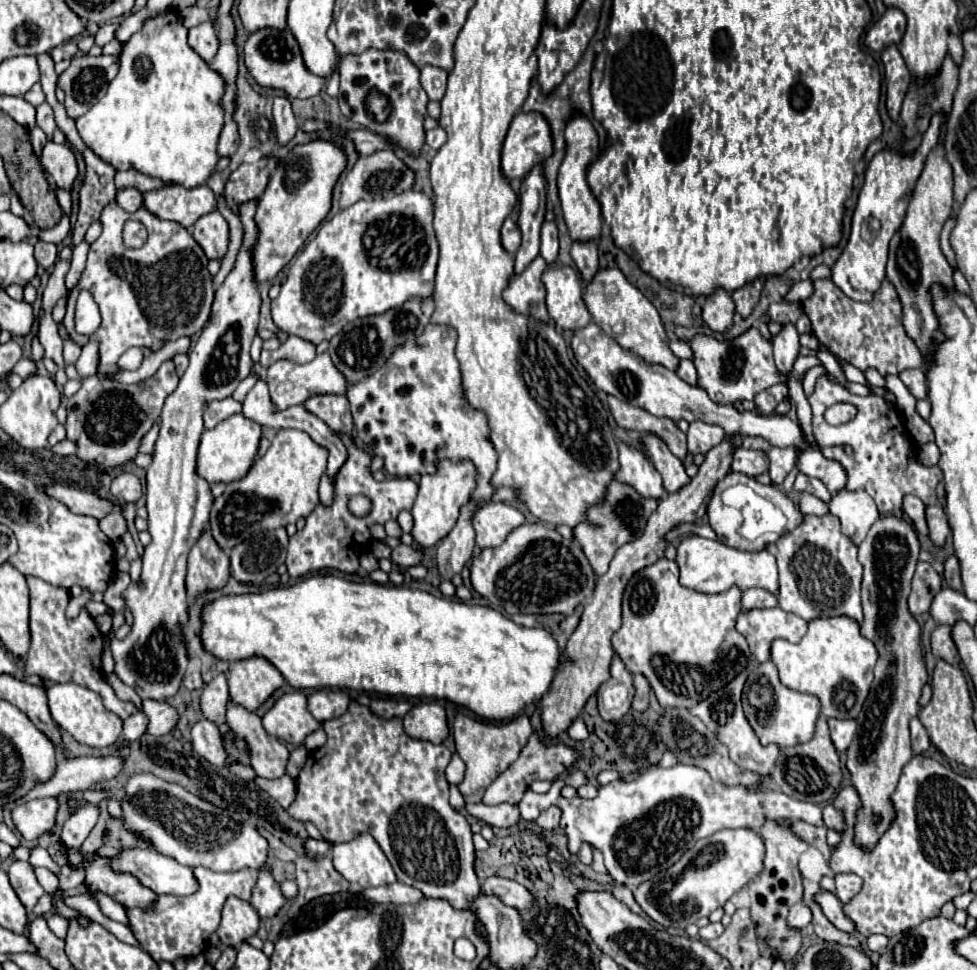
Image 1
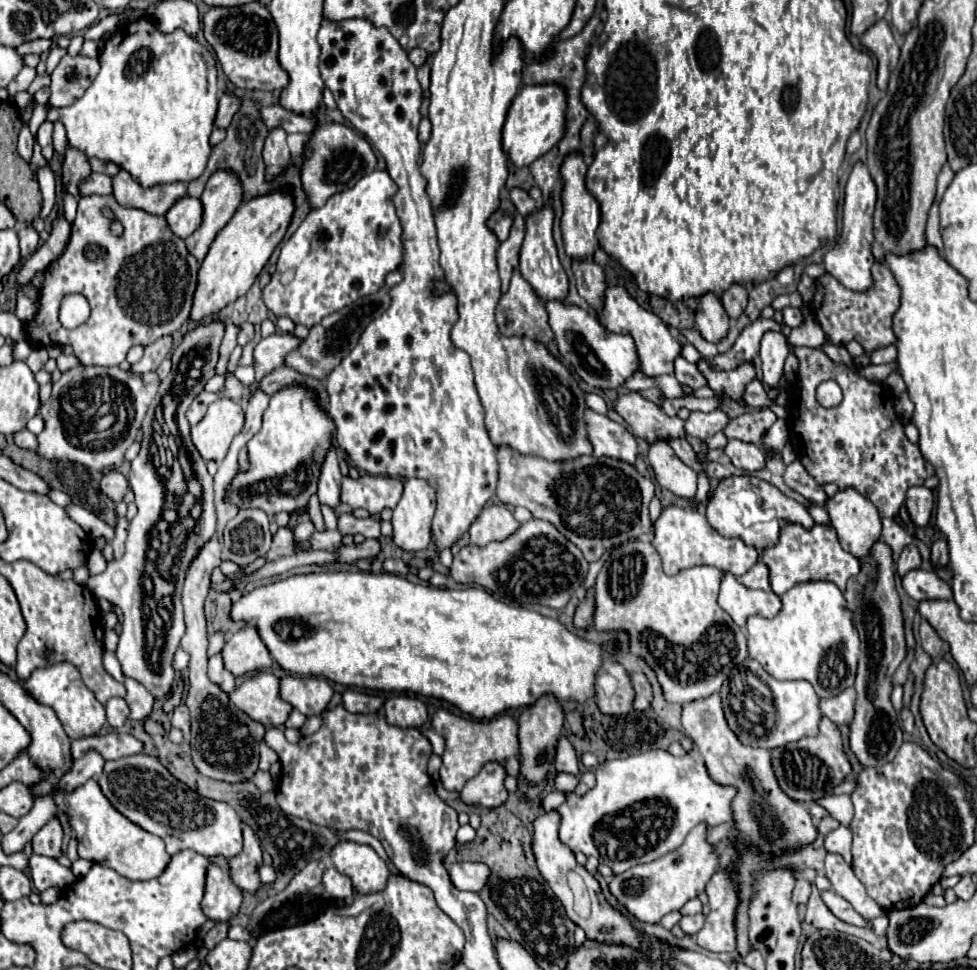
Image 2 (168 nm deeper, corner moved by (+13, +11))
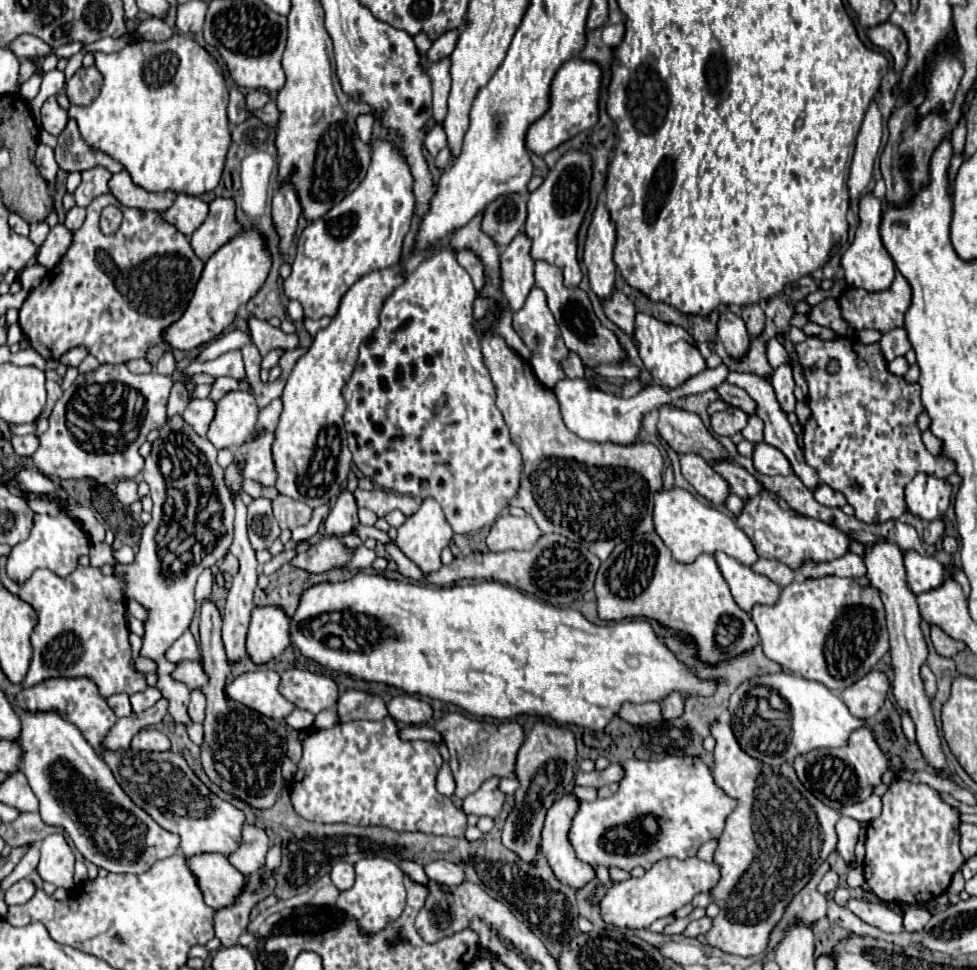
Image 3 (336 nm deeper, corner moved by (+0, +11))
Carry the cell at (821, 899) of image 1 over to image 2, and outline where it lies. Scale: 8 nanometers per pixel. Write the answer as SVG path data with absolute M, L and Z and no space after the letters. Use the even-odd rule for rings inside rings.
M824 891L824 893L822 893L822 901L826 903L826 907L828 907L838 919L842 919L842 921L846 921L846 923L850 923L850 925L868 927L868 921L866 921L860 913L856 913L856 911L852 909L852 905L850 905L844 897L840 897L838 893L834 893L834 891Z

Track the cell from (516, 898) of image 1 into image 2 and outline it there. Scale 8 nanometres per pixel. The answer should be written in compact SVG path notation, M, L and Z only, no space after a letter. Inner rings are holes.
M452 863L448 867L448 875L450 875L450 881L456 889L460 889L460 891L480 891L480 885L486 885L486 881L488 881L488 867L482 865L482 863Z

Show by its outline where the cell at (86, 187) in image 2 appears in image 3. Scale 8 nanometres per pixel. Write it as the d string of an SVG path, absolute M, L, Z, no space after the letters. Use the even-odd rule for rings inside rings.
M93 167L81 173L83 179L79 189L75 191L75 201L79 207L87 207L95 197L109 193L109 177L111 173L105 167Z

